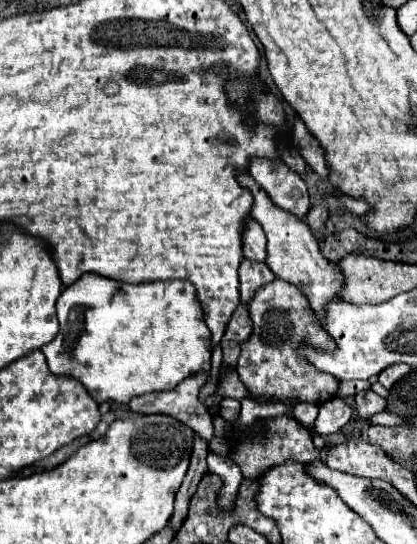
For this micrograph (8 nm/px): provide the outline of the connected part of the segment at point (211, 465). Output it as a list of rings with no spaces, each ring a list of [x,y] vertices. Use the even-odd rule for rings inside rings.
[[[208,453],[208,471],[220,475],[220,479],[224,481],[222,493],[218,497],[218,509],[230,511],[234,507],[238,487],[240,487],[242,479],[244,479],[242,473],[240,473],[240,467],[230,457]]]

